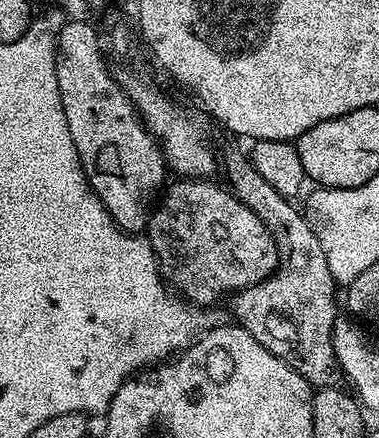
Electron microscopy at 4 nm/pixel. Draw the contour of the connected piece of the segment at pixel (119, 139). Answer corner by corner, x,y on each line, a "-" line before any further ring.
67,20
58,33
58,54
56,55
56,83
60,87
60,99
64,115
68,119
68,131
72,131
72,143
82,157
82,170
94,188
94,194
104,203
112,219
127,233
141,234
147,228
151,212
156,204
161,186
167,180
168,166
162,155
161,144
146,128
139,112
130,102
125,88
114,82
106,57
102,54
102,41
98,33
86,21

